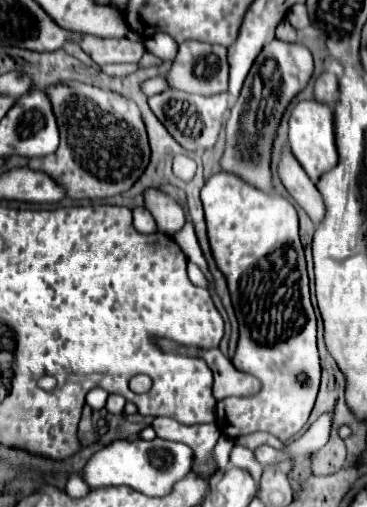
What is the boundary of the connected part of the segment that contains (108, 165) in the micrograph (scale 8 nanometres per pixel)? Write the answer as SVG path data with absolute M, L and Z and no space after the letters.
M76 81L46 91L56 111L60 147L54 155L30 159L30 169L40 169L62 183L72 199L106 199L128 191L150 163L148 133L138 105L120 93Z

